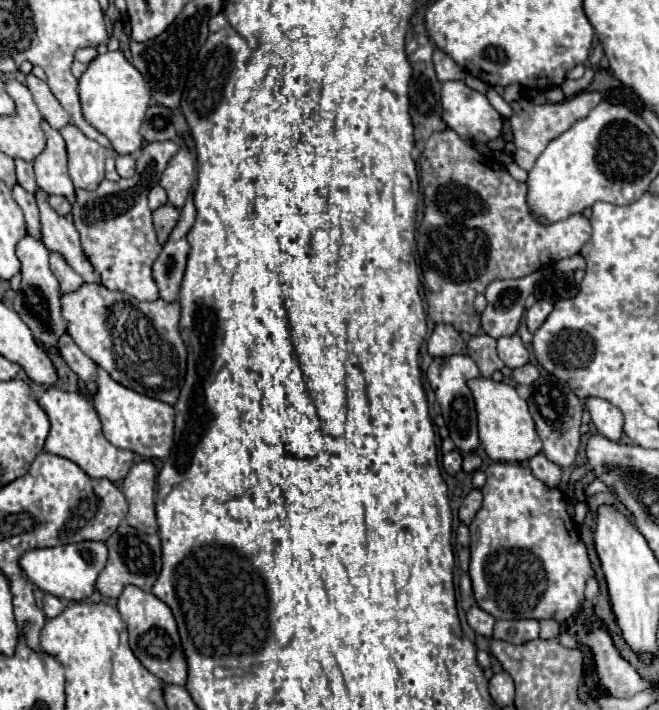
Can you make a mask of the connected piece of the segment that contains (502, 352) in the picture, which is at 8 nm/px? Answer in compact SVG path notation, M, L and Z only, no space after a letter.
M518 335L512 337L500 337L498 339L498 357L506 363L506 367L516 369L522 367L530 361L530 353L526 351L524 343L520 341Z

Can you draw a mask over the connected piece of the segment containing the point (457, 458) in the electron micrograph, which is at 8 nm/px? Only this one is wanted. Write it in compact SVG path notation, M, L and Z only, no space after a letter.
M450 451L450 453L446 453L446 455L442 457L442 467L444 467L444 471L446 471L448 475L456 475L456 473L460 471L460 467L462 467L462 455L460 455L460 451Z

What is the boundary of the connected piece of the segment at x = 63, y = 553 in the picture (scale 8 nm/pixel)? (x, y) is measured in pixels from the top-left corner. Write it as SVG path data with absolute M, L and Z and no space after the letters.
M82 541L48 549L30 549L20 557L22 573L42 591L66 601L84 601L92 595L98 573L104 569L108 549L100 541Z

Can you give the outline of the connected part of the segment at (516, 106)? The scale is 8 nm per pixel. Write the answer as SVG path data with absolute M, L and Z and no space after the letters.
M584 91L584 93L578 93L576 97L572 99L566 99L562 103L544 103L544 105L532 105L530 101L526 99L518 99L518 101L512 101L512 109L514 109L514 115L510 119L512 123L512 131L514 131L514 145L516 145L516 151L514 151L514 159L518 163L518 167L530 171L536 157L546 149L546 145L556 139L560 133L568 131L576 121L580 121L580 117L586 117L598 103L602 101L602 95L596 93L596 91Z

